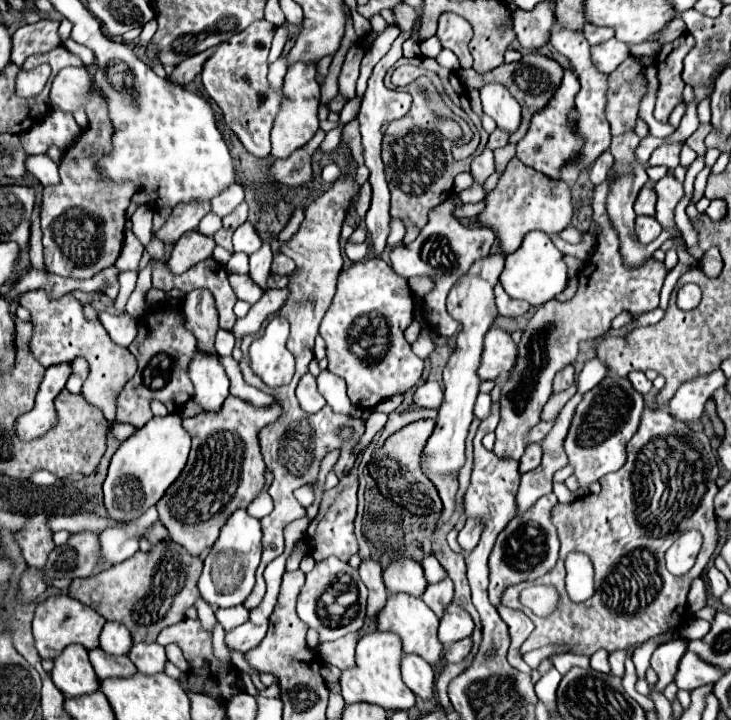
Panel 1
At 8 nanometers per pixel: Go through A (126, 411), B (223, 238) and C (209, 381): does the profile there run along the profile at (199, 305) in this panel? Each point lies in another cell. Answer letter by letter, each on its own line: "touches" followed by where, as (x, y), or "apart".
A: touches (187, 327)
B: apart
C: touches (205, 351)

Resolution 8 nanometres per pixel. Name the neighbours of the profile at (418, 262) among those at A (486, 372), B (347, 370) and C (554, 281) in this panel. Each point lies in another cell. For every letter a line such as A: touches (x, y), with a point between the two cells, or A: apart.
A: apart
B: touches (398, 273)
C: apart

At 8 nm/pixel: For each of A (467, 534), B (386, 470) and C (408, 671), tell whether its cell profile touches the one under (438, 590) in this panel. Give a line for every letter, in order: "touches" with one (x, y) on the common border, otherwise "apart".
A: apart
B: apart
C: apart

